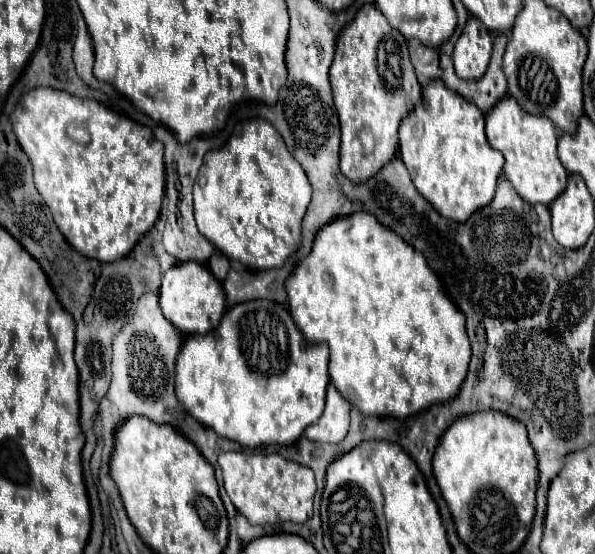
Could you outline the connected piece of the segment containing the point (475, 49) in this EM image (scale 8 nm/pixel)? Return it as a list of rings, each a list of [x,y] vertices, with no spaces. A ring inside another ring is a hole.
[[[469,16],[463,34],[455,42],[453,64],[459,78],[475,80],[487,70],[491,58],[491,34],[479,22],[479,18]]]

